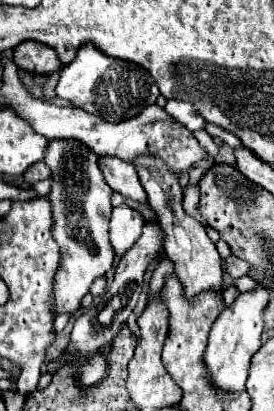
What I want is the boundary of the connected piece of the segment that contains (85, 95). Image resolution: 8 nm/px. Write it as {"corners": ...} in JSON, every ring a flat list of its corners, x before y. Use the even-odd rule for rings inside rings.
{"corners":[[90,43,76,51,76,59,60,69,56,97,74,103,86,113,94,113,106,121,122,121,138,115,144,105,152,105,160,95,154,79,140,67,122,59,102,55]]}

